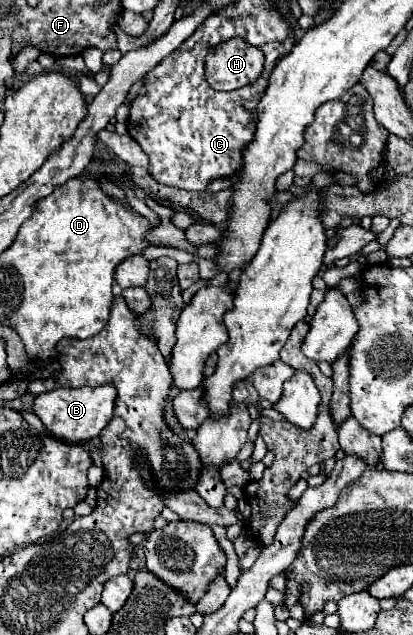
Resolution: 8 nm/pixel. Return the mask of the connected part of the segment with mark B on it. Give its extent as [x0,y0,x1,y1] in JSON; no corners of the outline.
[32,385,116,443]

